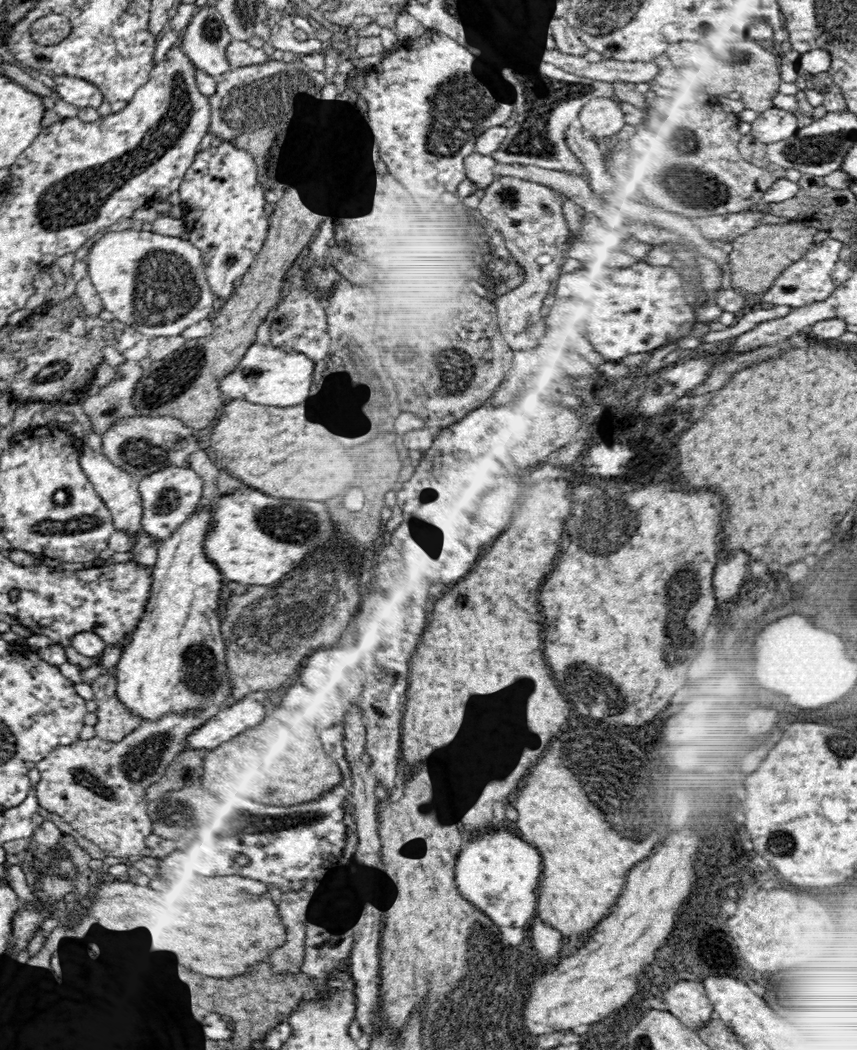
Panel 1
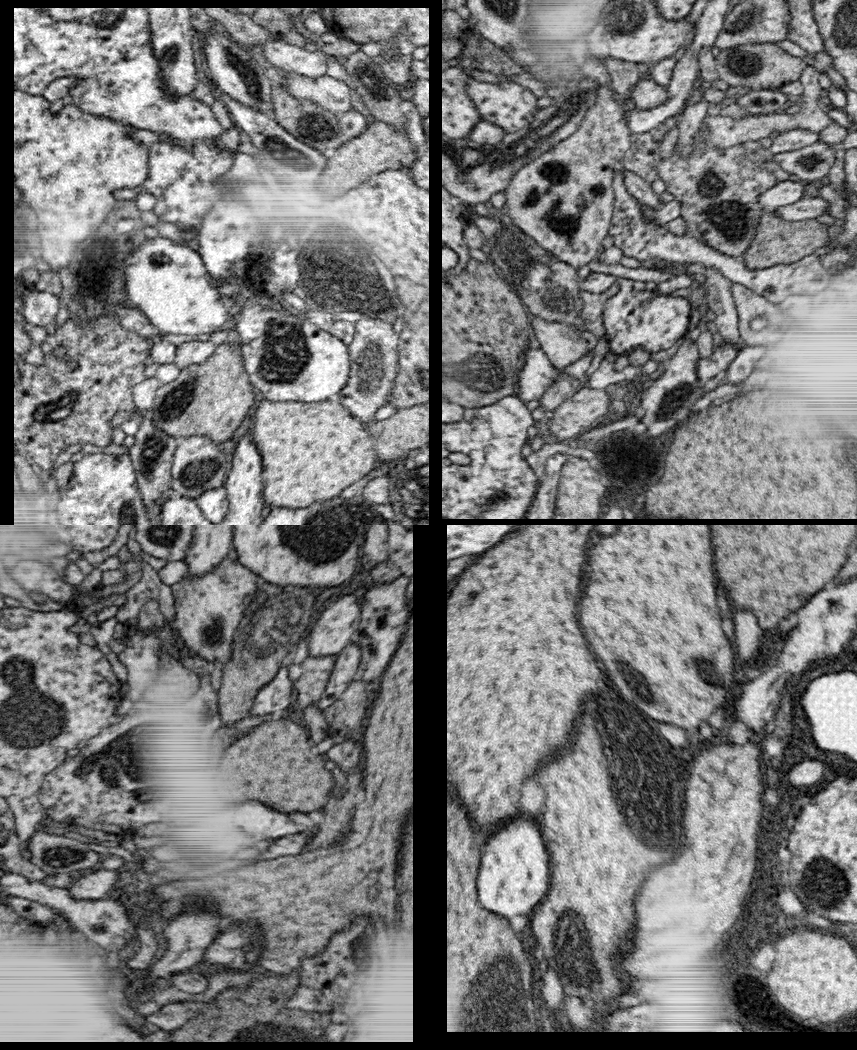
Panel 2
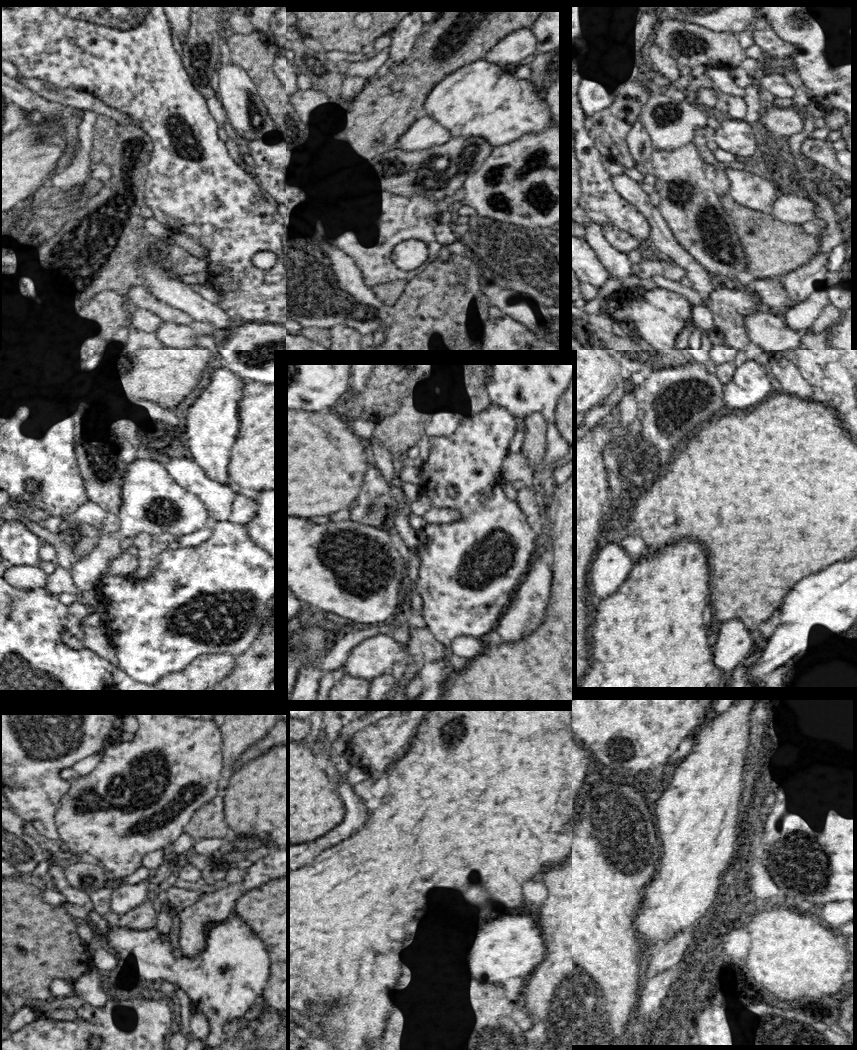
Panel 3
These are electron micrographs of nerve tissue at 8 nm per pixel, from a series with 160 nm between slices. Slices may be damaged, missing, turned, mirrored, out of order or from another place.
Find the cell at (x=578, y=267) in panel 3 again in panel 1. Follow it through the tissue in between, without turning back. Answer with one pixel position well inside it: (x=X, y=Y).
(x=641, y=311)

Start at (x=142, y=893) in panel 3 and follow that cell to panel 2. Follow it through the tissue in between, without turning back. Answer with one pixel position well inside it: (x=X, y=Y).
(x=94, y=886)

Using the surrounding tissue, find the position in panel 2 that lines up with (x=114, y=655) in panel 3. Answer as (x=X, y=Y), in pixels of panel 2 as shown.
(x=125, y=669)

